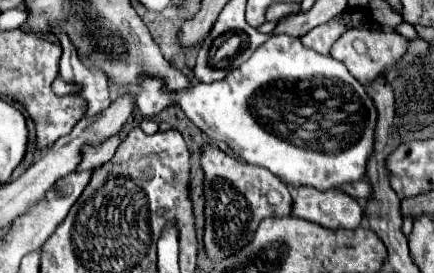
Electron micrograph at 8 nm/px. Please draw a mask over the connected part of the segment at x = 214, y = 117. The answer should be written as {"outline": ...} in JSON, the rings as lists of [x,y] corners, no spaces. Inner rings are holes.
{"outline":[[[271,35],[257,51],[225,79],[201,83],[201,131],[213,141],[225,141],[229,149],[249,165],[265,167],[293,187],[309,185],[319,191],[337,189],[361,181],[375,147],[377,109],[365,87],[341,65],[319,55],[289,35]]]}

